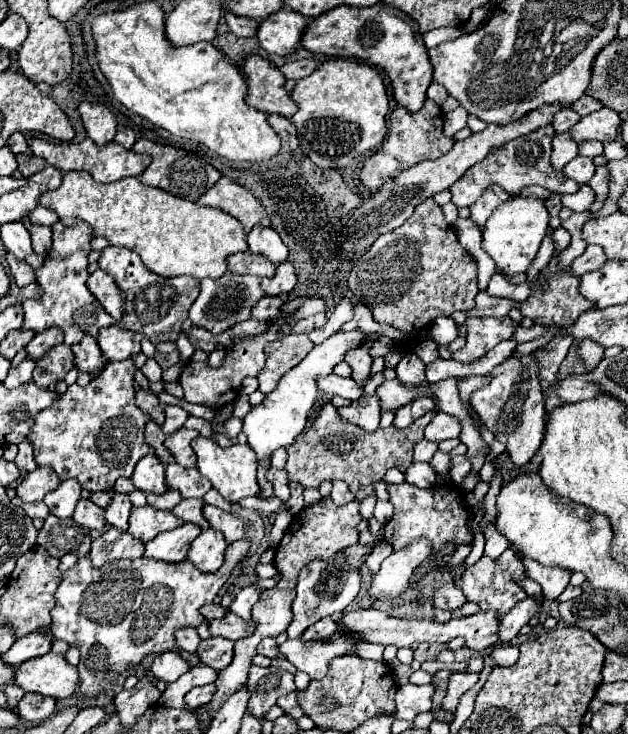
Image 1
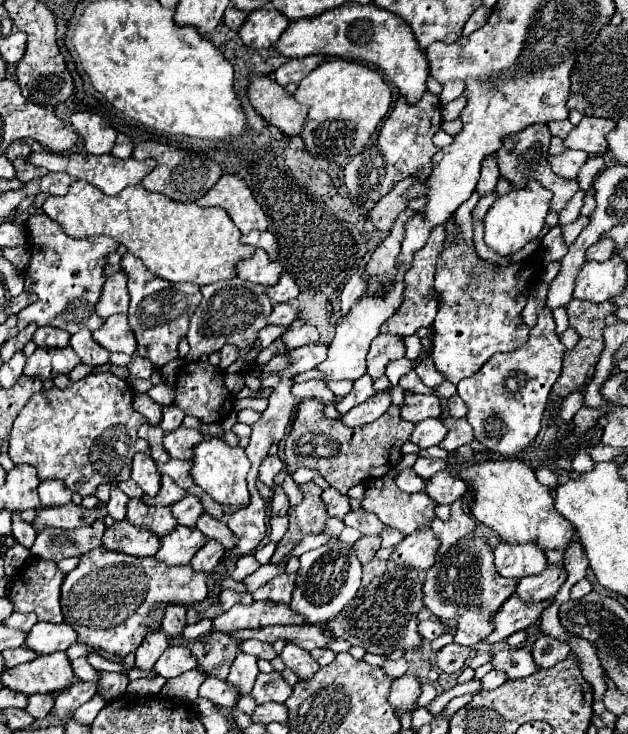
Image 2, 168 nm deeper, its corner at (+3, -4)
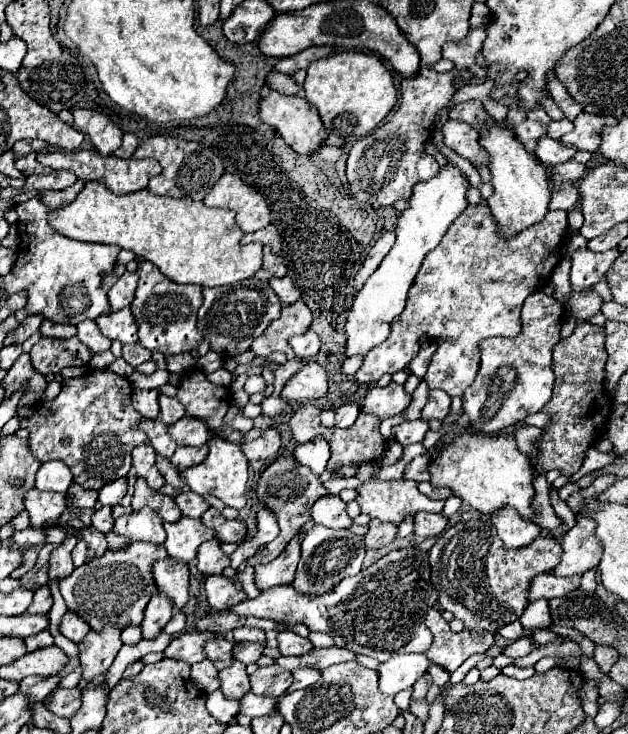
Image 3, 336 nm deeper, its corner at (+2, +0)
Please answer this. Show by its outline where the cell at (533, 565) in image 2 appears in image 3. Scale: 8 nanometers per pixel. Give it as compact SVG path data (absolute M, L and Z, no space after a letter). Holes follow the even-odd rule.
M509 508L509 512L497 512L497 516L491 516L491 522L495 524L497 534L507 550L517 550L533 544L541 532L537 524L521 520L521 516L513 512L513 508Z

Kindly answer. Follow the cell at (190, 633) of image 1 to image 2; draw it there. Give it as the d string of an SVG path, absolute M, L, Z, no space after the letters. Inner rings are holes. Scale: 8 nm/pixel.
M172 604L172 608L168 608L168 612L164 612L162 630L168 636L180 636L184 626L186 626L186 608L180 604Z

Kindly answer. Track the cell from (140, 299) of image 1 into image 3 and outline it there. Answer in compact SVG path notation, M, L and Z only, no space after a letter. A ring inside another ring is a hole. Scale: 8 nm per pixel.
M141 262L137 268L139 284L131 302L133 316L139 324L139 342L151 352L175 356L197 348L203 336L197 332L197 310L203 304L203 294L197 284L177 284L167 280L151 262Z

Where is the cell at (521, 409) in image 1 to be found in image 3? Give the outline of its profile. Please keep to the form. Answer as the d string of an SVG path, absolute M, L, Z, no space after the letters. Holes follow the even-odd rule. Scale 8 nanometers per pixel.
M541 290L529 296L523 304L523 330L515 338L489 338L481 342L481 366L475 382L463 392L463 410L469 416L469 426L475 434L497 434L509 426L517 426L529 414L541 412L551 398L555 382L553 374L553 346L559 342L559 326L563 318L563 306Z

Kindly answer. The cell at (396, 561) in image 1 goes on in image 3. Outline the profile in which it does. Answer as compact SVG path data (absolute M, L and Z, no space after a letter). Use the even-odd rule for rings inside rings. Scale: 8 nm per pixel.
M419 512L415 514L415 538L435 538L447 528L447 518L443 514Z

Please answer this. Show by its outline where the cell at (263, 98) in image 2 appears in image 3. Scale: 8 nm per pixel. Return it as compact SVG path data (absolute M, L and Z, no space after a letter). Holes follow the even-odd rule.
M271 90L259 102L259 116L265 124L275 128L289 146L297 148L299 154L311 154L317 146L321 146L321 140L325 140L325 128L321 124L317 108L313 108L313 104L309 104L301 96L287 96L277 90Z

